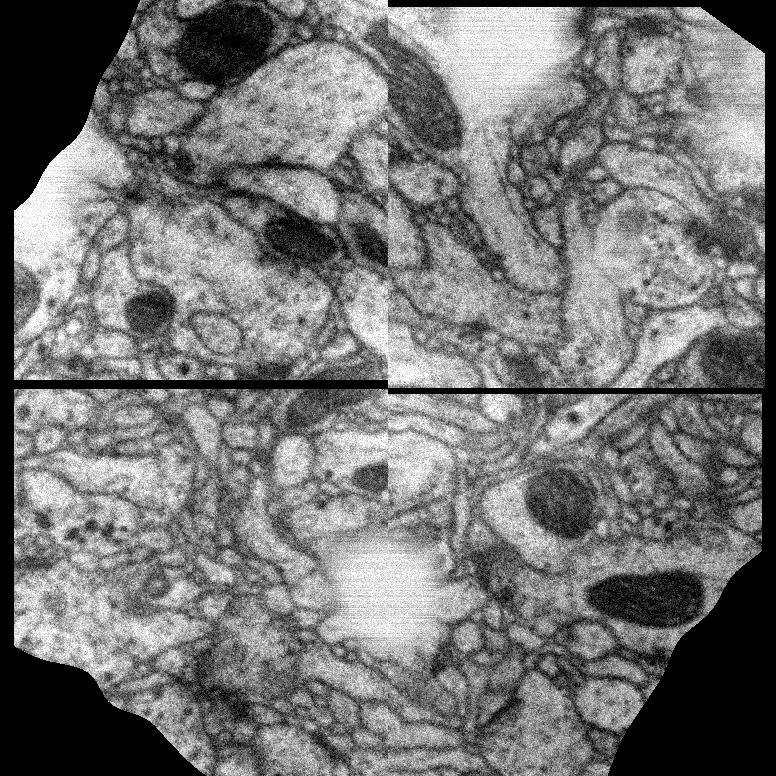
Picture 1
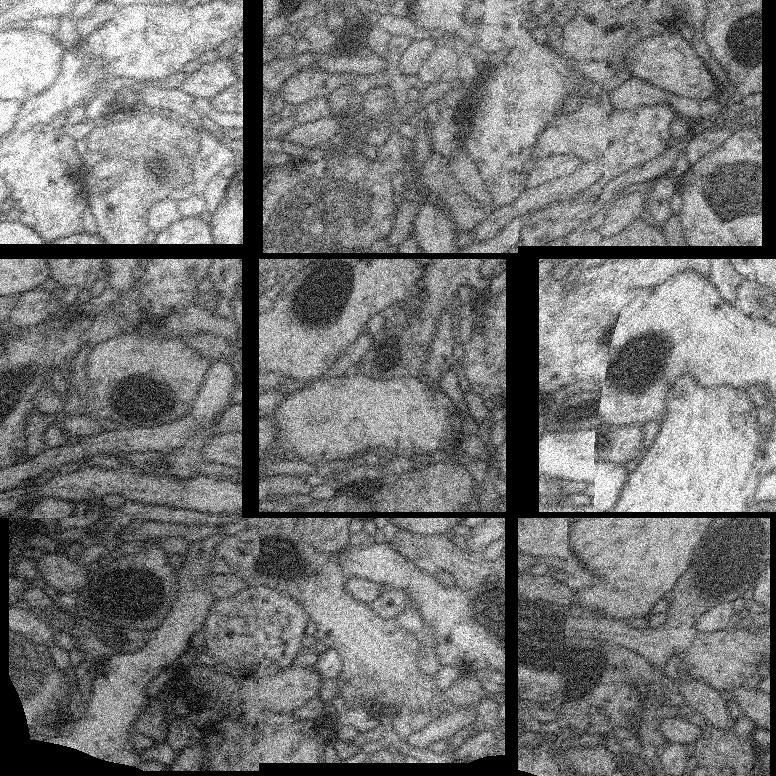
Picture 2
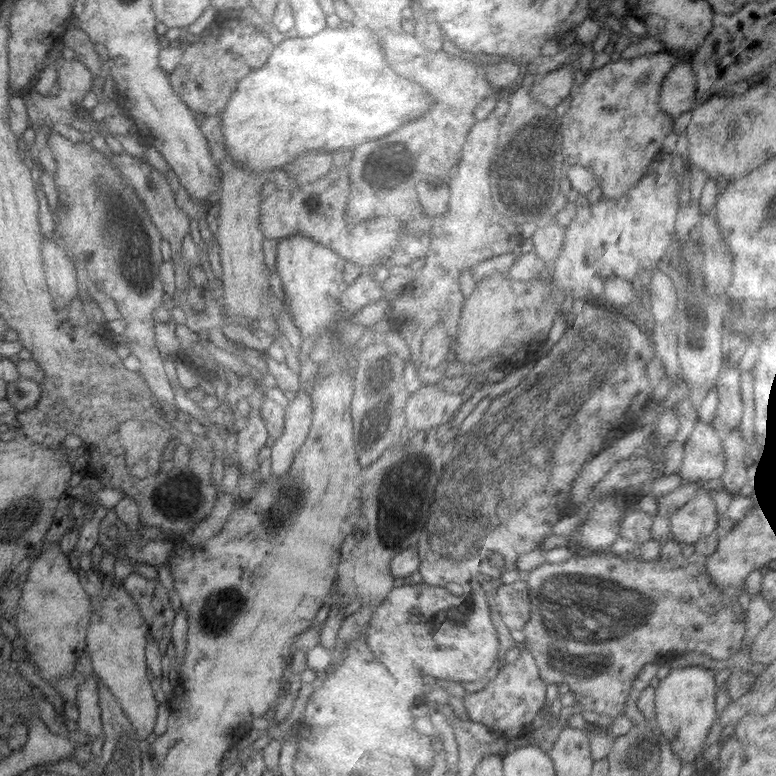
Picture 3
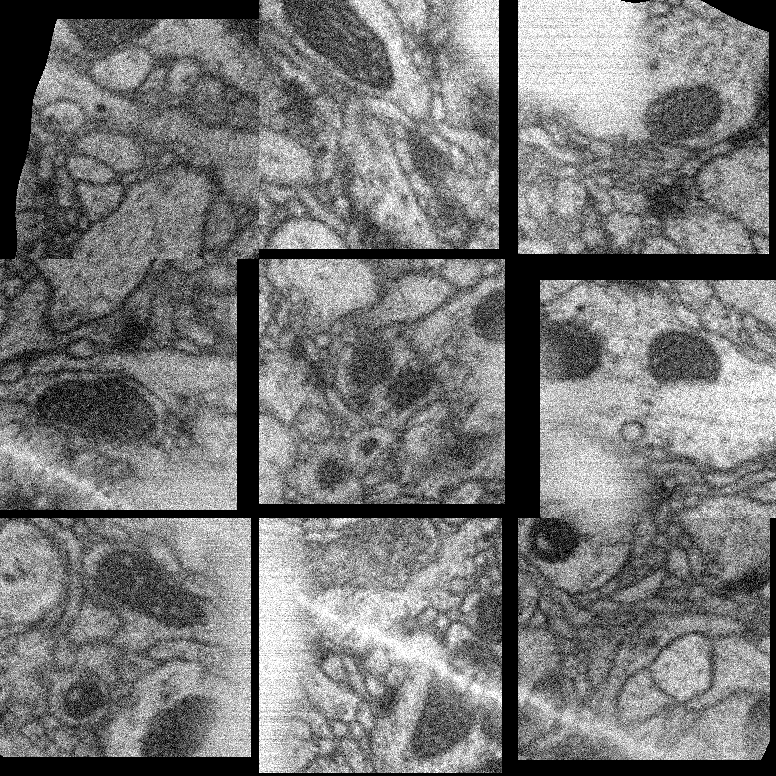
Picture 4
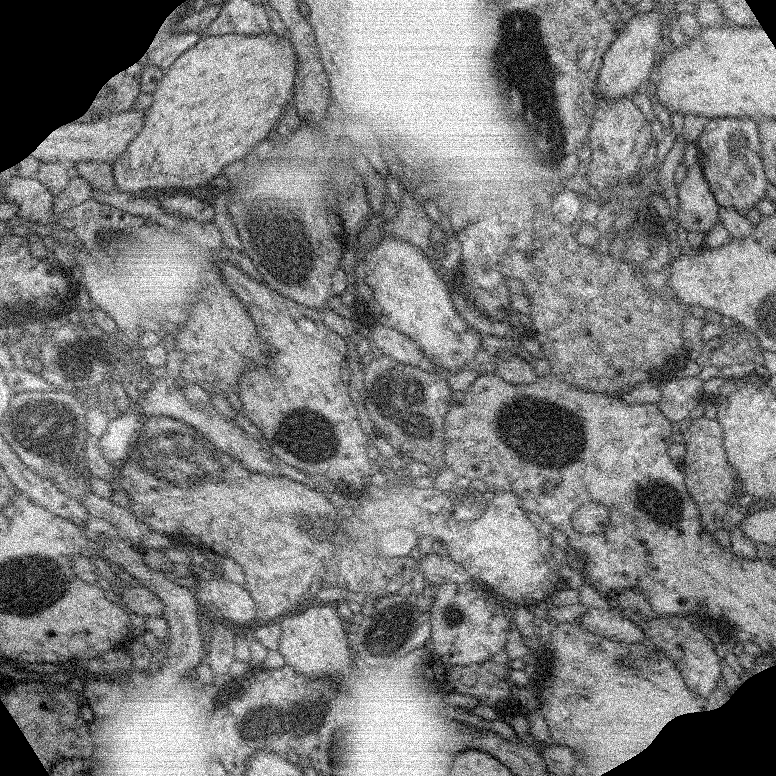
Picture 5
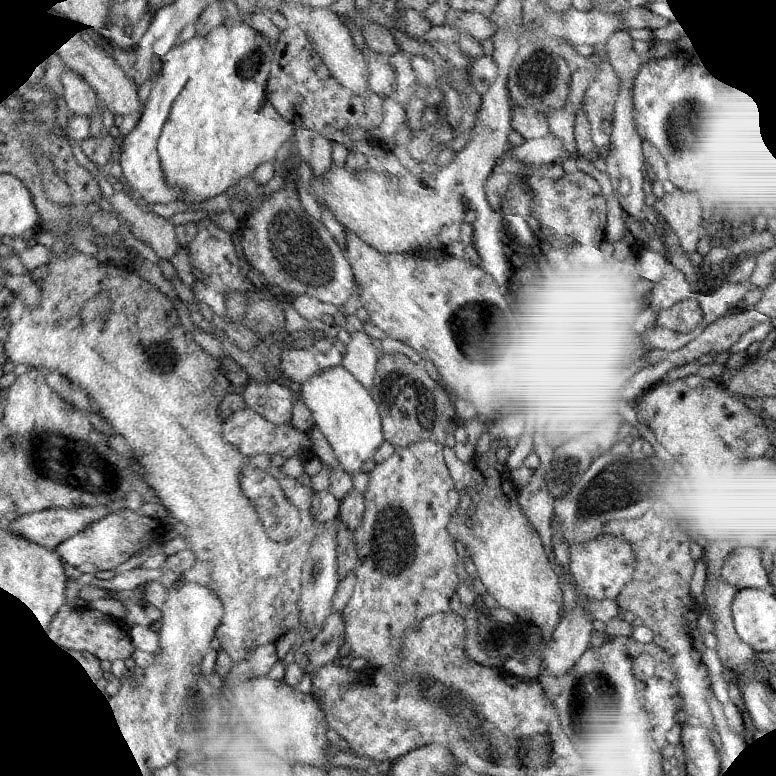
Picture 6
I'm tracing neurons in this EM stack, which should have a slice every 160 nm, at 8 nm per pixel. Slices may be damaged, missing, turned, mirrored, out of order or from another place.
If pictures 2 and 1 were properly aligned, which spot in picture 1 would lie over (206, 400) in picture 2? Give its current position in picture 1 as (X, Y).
(527, 470)

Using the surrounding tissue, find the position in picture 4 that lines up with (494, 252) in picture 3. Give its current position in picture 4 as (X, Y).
(210, 424)

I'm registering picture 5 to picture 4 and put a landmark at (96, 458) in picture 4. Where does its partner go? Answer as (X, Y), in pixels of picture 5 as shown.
(104, 307)

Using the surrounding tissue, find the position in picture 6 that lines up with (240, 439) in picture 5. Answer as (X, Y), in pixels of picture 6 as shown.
(511, 279)

